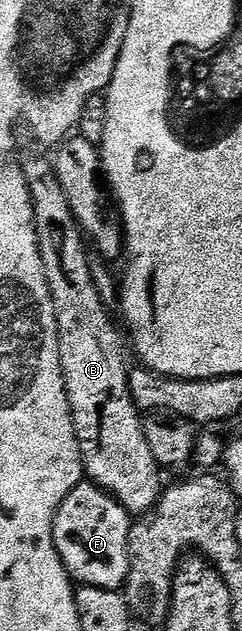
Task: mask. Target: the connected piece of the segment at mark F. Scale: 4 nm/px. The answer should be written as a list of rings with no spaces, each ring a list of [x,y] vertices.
[[[89,482],[77,484],[68,494],[68,498],[64,498],[64,502],[54,519],[54,545],[71,581],[87,588],[119,591],[125,585],[130,569],[128,538],[130,537],[131,523],[131,513],[119,506],[118,501],[113,500],[103,488],[97,488],[96,485]]]

